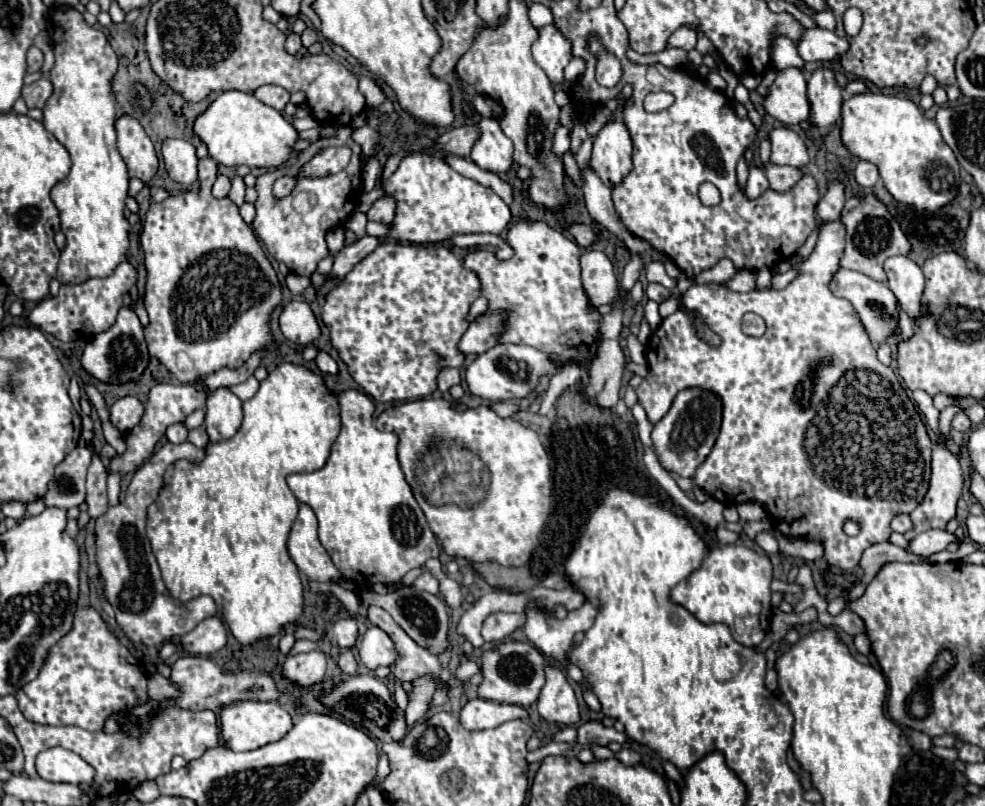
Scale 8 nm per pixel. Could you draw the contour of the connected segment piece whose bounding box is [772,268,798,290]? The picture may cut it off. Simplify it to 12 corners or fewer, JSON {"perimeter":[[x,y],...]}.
{"perimeter":[[790,268],[786,274],[776,274],[772,278],[772,288],[782,290],[794,278],[796,270]]}

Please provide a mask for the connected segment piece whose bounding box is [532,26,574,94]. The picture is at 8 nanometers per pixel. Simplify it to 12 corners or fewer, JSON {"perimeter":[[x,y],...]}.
{"perimeter":[[544,26],[532,46],[536,64],[570,94],[564,68],[572,44],[556,26]]}

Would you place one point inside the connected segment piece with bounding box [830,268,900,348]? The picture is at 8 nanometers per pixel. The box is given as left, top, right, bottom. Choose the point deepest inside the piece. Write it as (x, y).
(877, 307)

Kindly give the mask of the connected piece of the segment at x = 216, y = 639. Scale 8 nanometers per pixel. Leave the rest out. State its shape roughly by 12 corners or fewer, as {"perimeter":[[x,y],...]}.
{"perimeter":[[218,616],[180,638],[188,654],[210,656],[226,646]]}

